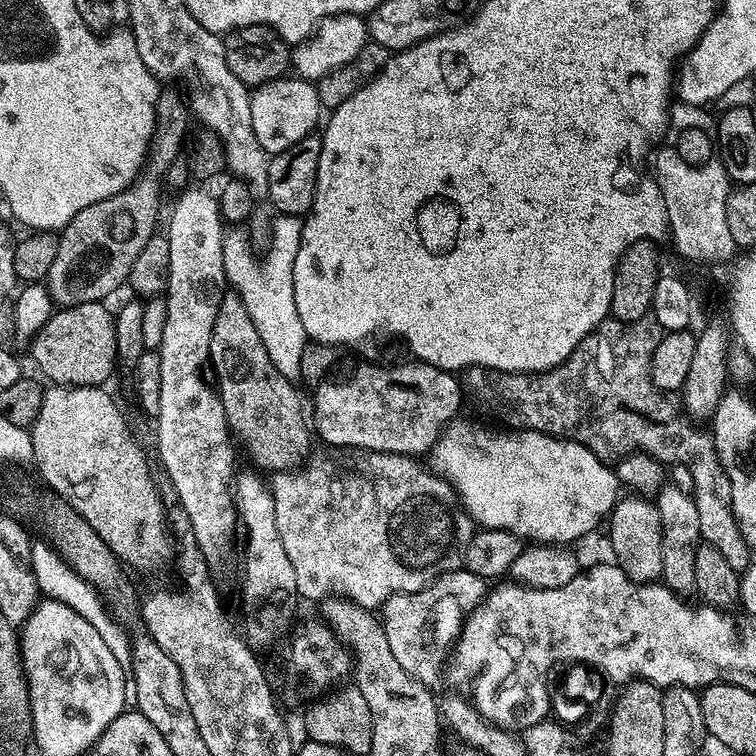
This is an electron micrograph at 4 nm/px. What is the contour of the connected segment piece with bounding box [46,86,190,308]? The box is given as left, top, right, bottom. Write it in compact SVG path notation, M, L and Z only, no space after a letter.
M176 86L161 87L156 99L156 129L152 135L152 145L148 150L148 159L139 176L128 188L121 188L118 194L110 198L102 198L102 202L94 202L94 206L86 206L74 214L74 218L59 233L60 245L57 257L46 277L46 287L52 295L53 305L60 308L73 308L86 302L104 302L111 292L125 287L130 266L134 266L134 258L142 251L142 246L157 235L156 223L160 220L160 176L164 176L172 168L172 163L180 156L180 147L184 144L184 135L188 132L190 121L190 104L185 93Z

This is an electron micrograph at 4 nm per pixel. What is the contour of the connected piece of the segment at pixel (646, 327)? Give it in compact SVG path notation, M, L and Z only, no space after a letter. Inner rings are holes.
M652 314L638 318L627 324L615 318L601 322L596 329L582 338L582 342L558 366L545 372L499 372L493 368L466 368L459 377L460 391L463 399L468 400L484 416L497 420L497 425L508 430L527 430L541 432L547 436L558 436L565 440L573 440L586 450L593 452L599 460L615 462L635 452L644 452L669 465L685 464L690 466L690 474L694 477L694 490L691 497L698 506L698 526L700 539L705 545L718 550L726 558L726 562L736 572L753 563L754 553L748 549L746 538L742 538L742 530L738 530L738 522L734 518L732 499L730 498L730 478L726 478L726 470L722 470L722 462L716 459L716 447L707 431L699 432L697 425L690 422L667 392L660 392L650 378L648 364L652 360L652 352L658 346L662 329Z

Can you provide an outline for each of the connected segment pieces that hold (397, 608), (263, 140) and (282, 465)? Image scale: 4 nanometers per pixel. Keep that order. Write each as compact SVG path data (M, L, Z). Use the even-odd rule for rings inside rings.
M467 570L444 572L436 577L432 583L427 584L417 592L396 592L382 605L382 623L386 630L386 642L390 642L390 651L394 653L394 659L400 663L402 670L414 678L425 682L432 682L436 671L443 669L446 657L450 649L455 645L460 629L464 627L464 621L469 612L484 599L486 595L486 581L478 574Z
M299 78L288 79L271 80L252 92L250 118L254 121L254 138L258 138L262 150L269 154L286 150L294 146L294 142L313 135L321 123L322 109L315 83Z
M229 292L229 294L225 293L221 299L219 312L215 318L214 330L211 332L209 363L211 369L216 372L216 378L218 380L218 382L216 381L216 389L220 395L220 401L223 403L223 410L226 414L229 431L232 432L233 437L239 442L239 445L241 442L249 458L260 469L266 470L266 472L270 474L274 472L293 471L294 469L301 467L307 461L306 456L310 450L310 438L312 439L306 415L306 408L304 412L302 400L296 390L297 385L293 381L285 378L270 360L270 356L266 352L265 344L261 340L261 335L258 334L257 327L254 326L252 319L249 316L249 312L245 308L245 304L241 302L240 297L234 292Z

